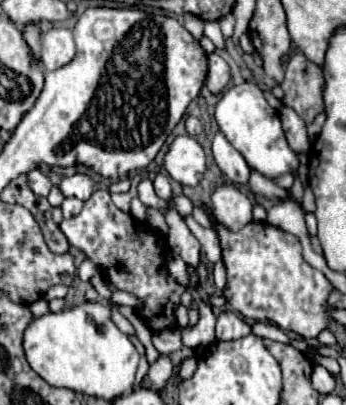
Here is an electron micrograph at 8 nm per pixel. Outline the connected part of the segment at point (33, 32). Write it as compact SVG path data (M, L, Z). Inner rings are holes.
M27 24L25 32L23 32L27 44L31 46L33 58L41 58L41 46L39 46L39 28L35 24Z

